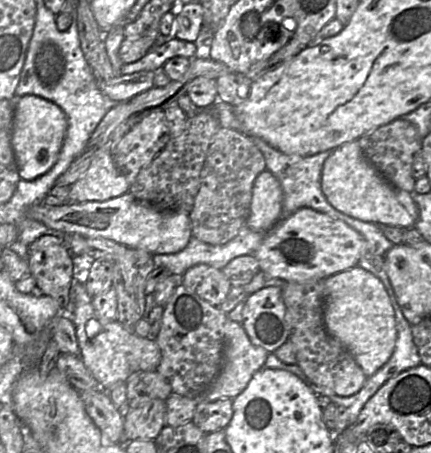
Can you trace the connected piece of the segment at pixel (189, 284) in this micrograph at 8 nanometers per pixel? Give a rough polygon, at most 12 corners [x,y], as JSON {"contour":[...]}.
{"contour":[[197,264],[180,283],[213,306],[232,288],[224,273]]}

